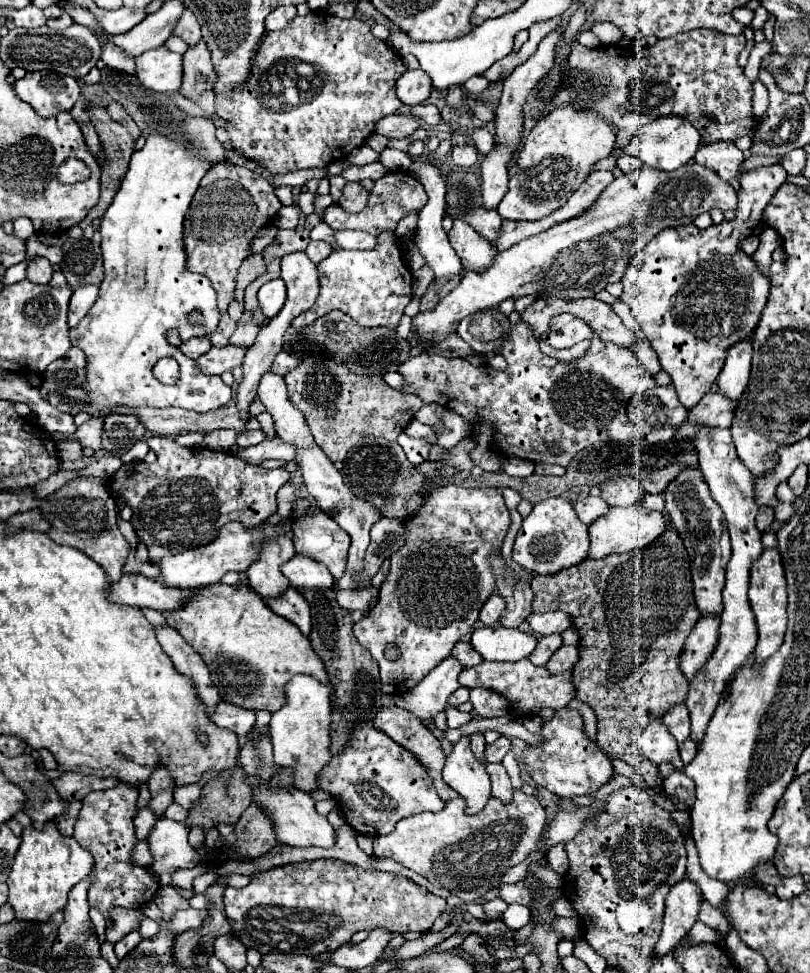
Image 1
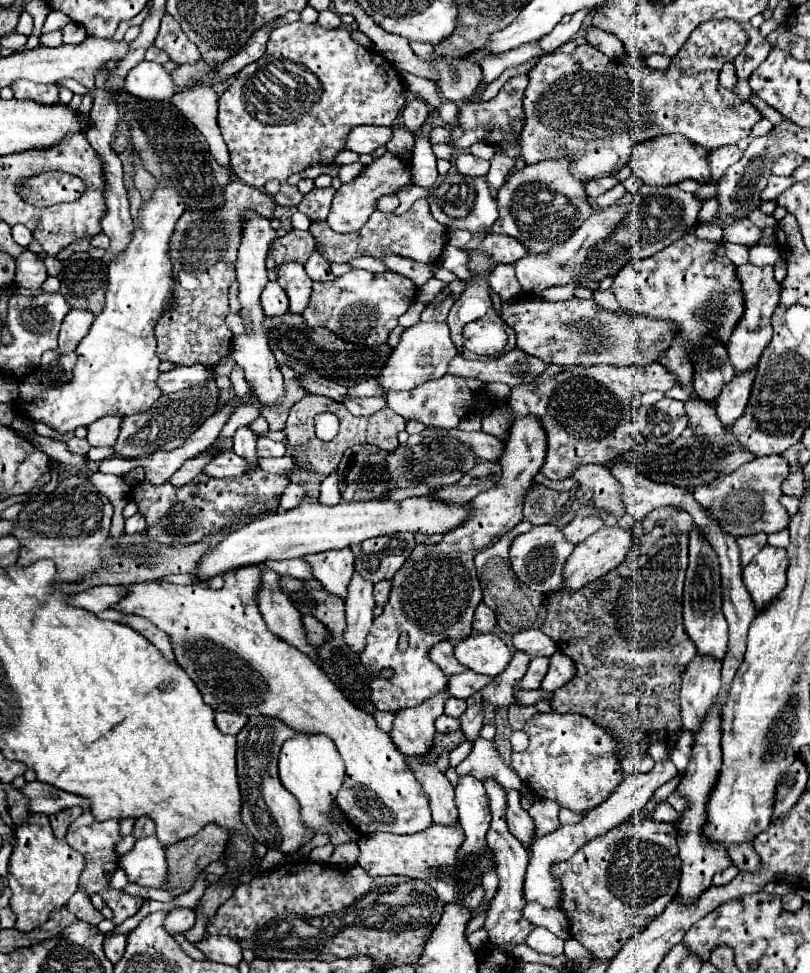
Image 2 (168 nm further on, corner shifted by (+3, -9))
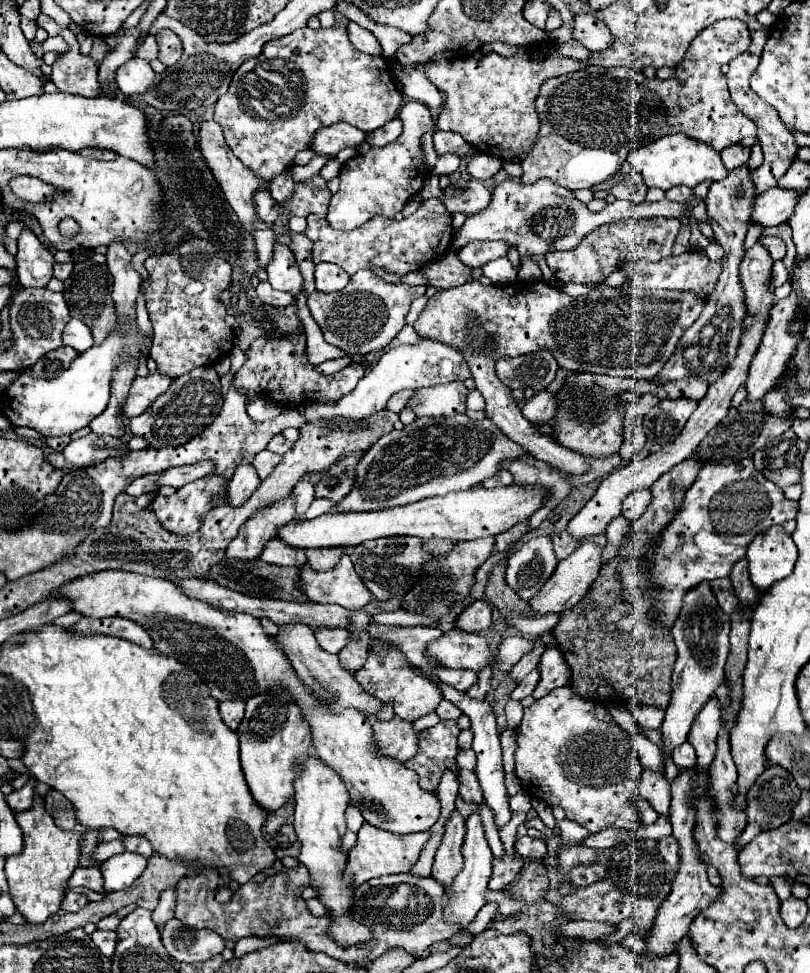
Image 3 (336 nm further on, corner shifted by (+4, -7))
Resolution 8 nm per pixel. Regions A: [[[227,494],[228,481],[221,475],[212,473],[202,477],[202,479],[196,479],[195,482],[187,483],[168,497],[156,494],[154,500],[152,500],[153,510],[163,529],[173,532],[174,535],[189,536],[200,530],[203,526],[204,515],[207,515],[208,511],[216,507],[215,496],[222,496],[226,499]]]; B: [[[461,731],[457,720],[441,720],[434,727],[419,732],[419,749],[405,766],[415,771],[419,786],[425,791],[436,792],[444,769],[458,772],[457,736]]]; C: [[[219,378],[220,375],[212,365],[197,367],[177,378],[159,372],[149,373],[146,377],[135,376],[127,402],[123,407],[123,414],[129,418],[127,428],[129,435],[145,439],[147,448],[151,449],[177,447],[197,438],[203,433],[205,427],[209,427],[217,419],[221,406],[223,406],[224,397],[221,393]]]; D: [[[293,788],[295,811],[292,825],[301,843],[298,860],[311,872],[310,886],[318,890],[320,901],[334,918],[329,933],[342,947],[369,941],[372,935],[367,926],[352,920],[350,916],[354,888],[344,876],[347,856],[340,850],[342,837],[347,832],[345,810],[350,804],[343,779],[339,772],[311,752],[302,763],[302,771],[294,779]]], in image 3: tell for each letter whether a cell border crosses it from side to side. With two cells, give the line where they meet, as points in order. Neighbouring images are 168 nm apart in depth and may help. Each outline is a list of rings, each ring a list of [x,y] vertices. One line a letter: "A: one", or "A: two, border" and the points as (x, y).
A: one
B: one
C: two, border (176, 378), (144, 411), (129, 419)
D: one

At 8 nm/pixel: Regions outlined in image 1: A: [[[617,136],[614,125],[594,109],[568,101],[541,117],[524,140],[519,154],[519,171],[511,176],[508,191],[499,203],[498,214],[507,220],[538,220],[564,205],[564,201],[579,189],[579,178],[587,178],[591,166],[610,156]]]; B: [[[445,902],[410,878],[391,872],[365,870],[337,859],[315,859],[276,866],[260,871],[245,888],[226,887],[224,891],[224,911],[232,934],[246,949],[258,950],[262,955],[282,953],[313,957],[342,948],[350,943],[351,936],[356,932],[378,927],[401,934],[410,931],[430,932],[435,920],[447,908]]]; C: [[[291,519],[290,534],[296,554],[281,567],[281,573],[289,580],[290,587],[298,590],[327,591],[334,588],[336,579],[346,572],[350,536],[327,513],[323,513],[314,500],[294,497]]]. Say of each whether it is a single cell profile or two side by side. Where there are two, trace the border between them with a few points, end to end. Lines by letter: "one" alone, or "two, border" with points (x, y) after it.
A: one
B: one
C: two, border (296, 553), (308, 556), (322, 564), (335, 579)

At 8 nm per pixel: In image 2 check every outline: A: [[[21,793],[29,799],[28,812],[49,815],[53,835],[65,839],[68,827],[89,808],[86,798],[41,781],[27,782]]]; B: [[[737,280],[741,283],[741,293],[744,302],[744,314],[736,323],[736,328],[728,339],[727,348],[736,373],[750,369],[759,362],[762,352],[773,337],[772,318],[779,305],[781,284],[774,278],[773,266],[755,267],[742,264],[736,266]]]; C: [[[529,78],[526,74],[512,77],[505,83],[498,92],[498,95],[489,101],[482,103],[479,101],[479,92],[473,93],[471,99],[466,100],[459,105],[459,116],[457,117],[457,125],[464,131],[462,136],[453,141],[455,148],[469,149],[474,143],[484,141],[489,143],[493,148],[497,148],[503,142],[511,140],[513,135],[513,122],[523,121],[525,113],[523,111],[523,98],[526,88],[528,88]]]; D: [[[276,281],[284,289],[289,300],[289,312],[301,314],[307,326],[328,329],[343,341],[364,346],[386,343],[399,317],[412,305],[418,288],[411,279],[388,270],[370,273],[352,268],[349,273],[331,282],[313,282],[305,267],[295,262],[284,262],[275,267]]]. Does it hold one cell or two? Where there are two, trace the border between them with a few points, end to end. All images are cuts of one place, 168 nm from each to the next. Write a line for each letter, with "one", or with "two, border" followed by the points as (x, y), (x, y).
A: two, border (85, 809), (79, 805), (67, 806), (49, 815)
B: one
C: one
D: two, border (313, 282), (309, 301), (301, 314)

